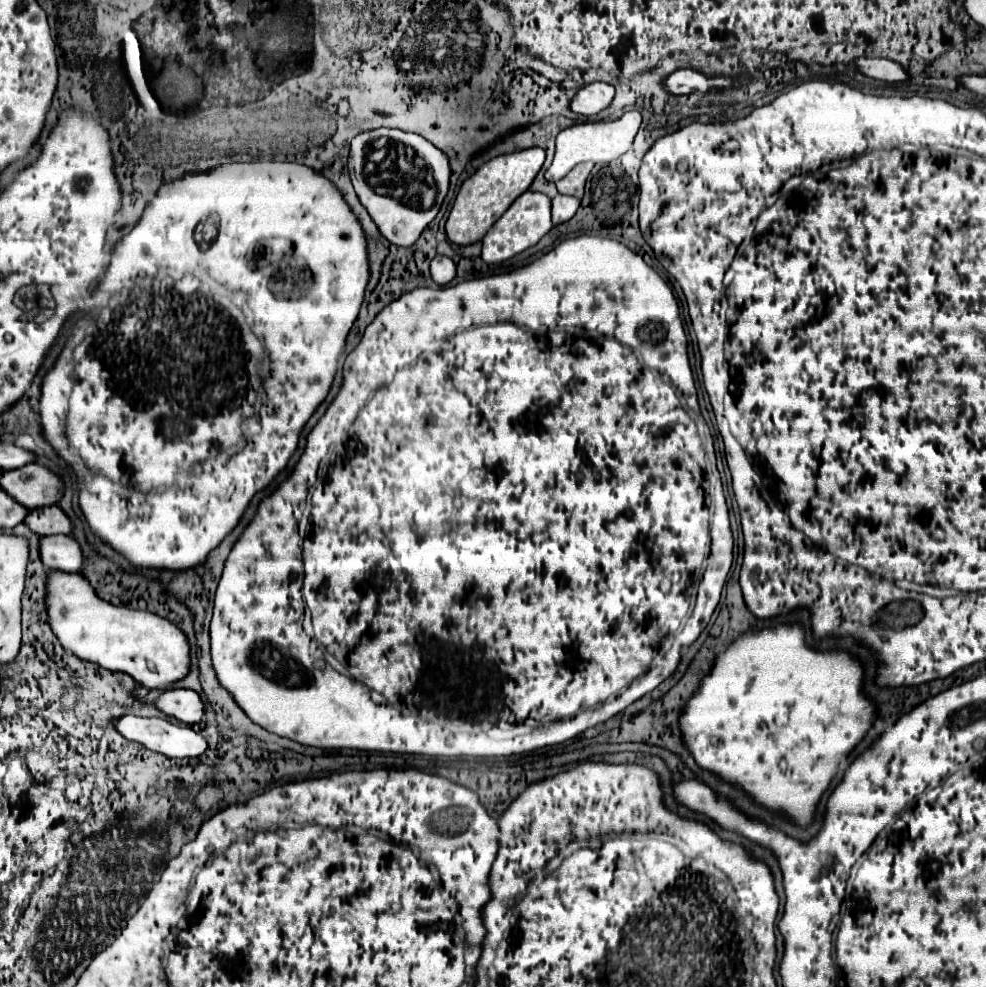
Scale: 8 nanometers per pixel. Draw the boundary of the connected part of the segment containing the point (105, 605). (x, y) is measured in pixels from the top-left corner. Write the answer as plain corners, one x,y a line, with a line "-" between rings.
49,572
47,606
51,628
61,646
81,660
113,672
129,674
143,688
167,688
189,674
189,642
181,628
151,612
113,606
93,592
89,582
75,572

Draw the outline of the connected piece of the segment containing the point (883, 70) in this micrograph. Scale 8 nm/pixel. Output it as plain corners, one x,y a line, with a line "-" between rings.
859,58
857,60
857,68
875,78
875,80
883,80
883,82
903,82
909,80
907,70
901,64
895,64
889,58

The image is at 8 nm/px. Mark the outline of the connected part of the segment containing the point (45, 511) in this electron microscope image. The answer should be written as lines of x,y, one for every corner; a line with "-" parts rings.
45,506
45,508
31,510
29,516
25,518
25,524
39,536
73,532
71,520
65,516
65,512
59,506

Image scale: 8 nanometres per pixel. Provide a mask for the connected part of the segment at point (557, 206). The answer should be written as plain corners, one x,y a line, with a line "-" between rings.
557,194
557,196
551,200
551,216
553,216
553,224
567,222
569,218
575,216
577,208
579,208
579,200
577,200
577,198

